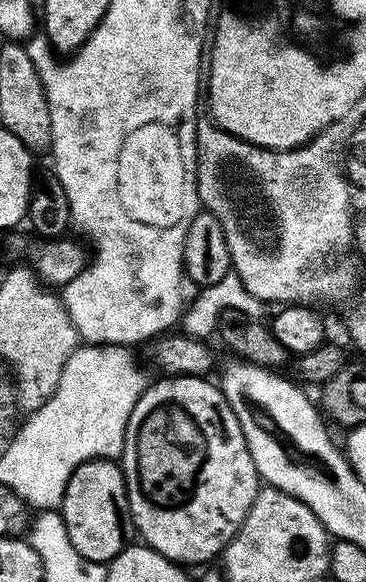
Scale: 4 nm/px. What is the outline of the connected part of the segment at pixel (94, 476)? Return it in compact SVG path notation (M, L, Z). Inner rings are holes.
M116 459L83 462L67 482L59 511L67 526L71 546L91 562L108 565L130 543L129 532L131 536L134 531L133 515L129 509L125 473Z

